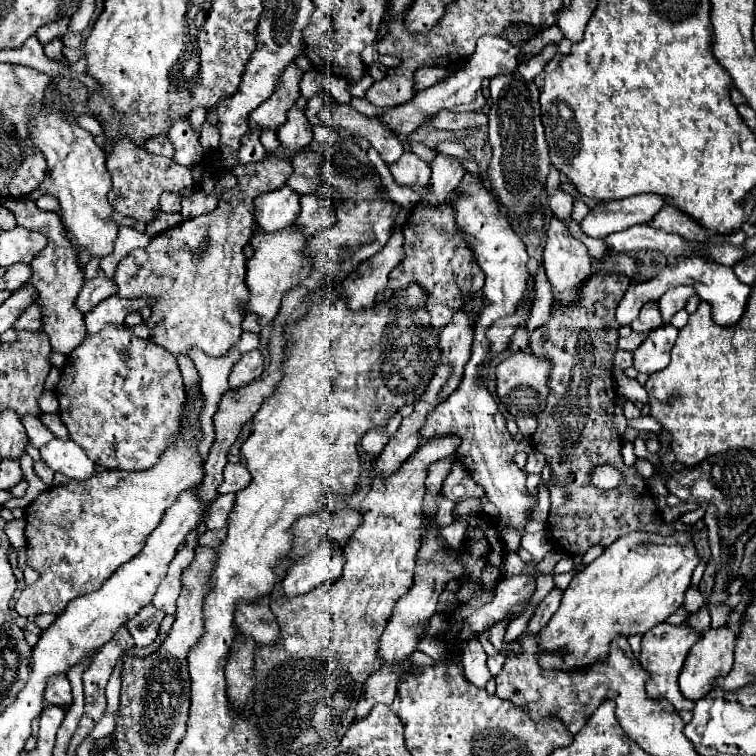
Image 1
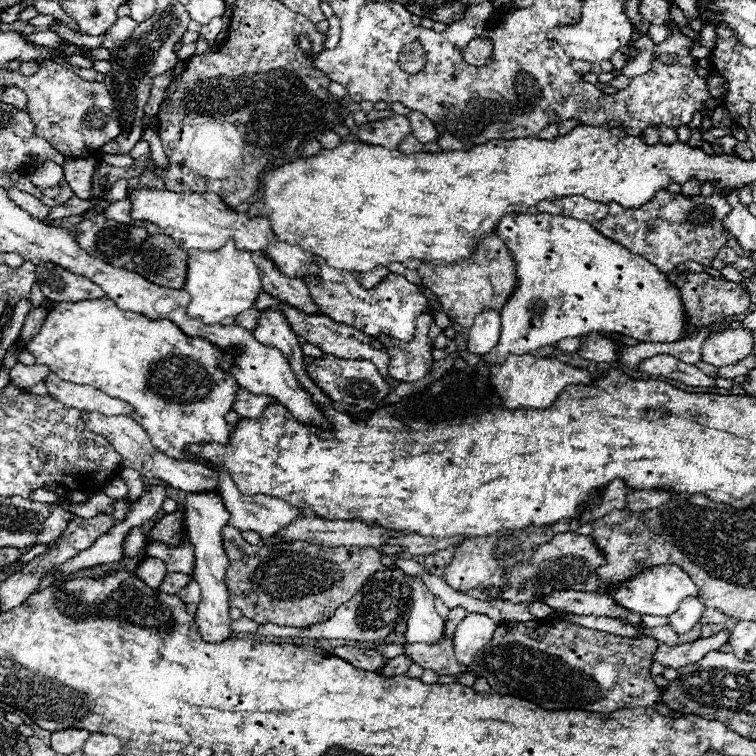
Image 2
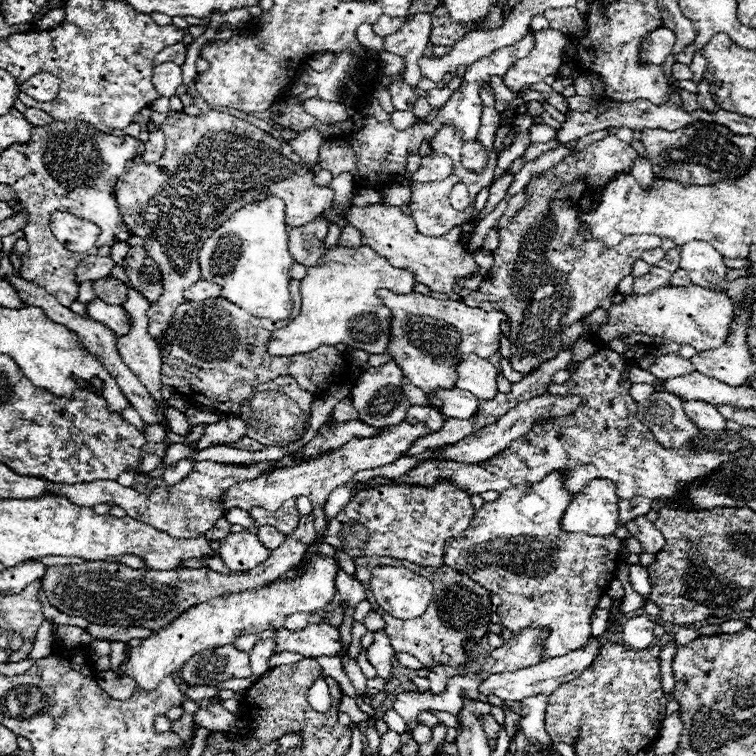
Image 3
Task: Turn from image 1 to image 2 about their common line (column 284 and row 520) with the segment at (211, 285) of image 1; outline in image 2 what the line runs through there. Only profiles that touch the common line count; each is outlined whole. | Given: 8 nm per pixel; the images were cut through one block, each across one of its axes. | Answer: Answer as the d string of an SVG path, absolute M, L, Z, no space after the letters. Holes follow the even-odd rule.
M172 512L166 514L148 534L148 542L160 540L168 546L178 546L182 542L182 524L184 524L184 514L182 512Z

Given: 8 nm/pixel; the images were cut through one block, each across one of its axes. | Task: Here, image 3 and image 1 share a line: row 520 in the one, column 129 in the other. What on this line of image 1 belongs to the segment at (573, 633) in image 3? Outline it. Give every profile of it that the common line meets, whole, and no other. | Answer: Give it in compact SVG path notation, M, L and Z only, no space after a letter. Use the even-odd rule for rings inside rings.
M198 390L192 394L192 400L186 402L186 412L182 414L178 436L174 442L164 450L158 462L142 472L128 472L128 470L102 470L88 480L76 482L68 480L64 486L52 486L44 490L30 506L26 506L26 554L28 566L38 572L38 580L32 586L26 586L16 602L16 612L24 618L32 618L38 614L54 612L62 614L66 604L74 598L86 596L98 588L116 572L118 566L132 560L142 548L150 532L162 522L162 514L174 504L174 498L182 494L182 490L194 490L204 478L202 458L198 452L198 442L202 440L200 428L200 412L204 408L204 396Z

